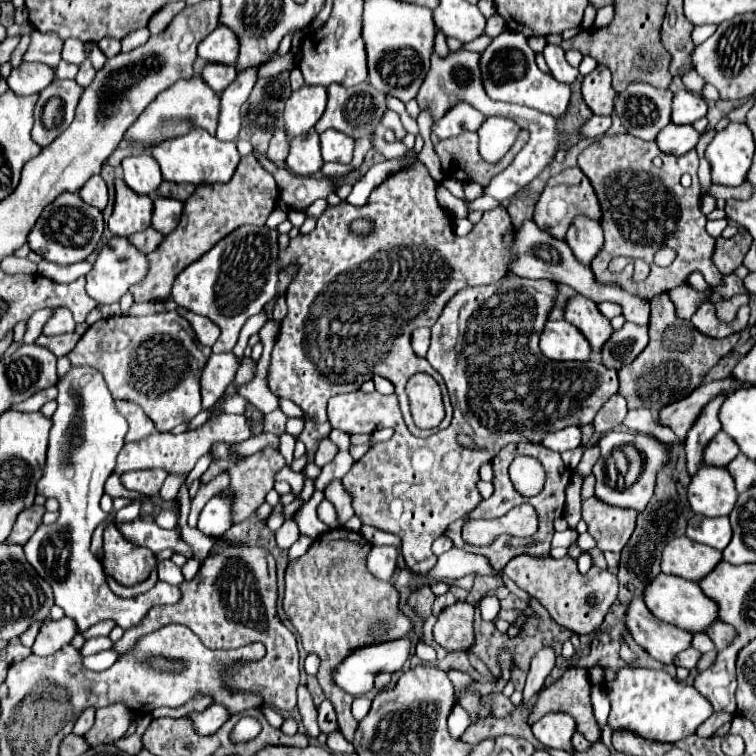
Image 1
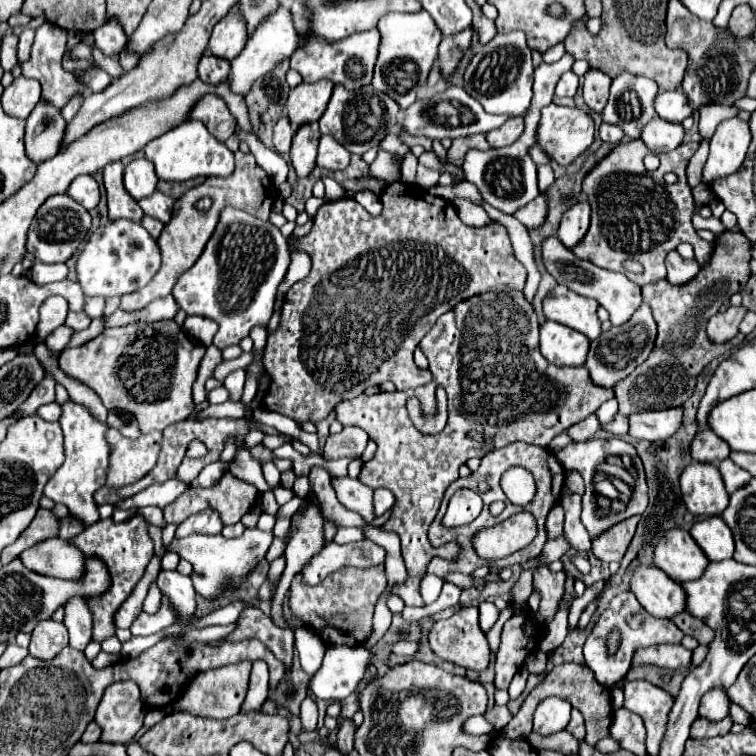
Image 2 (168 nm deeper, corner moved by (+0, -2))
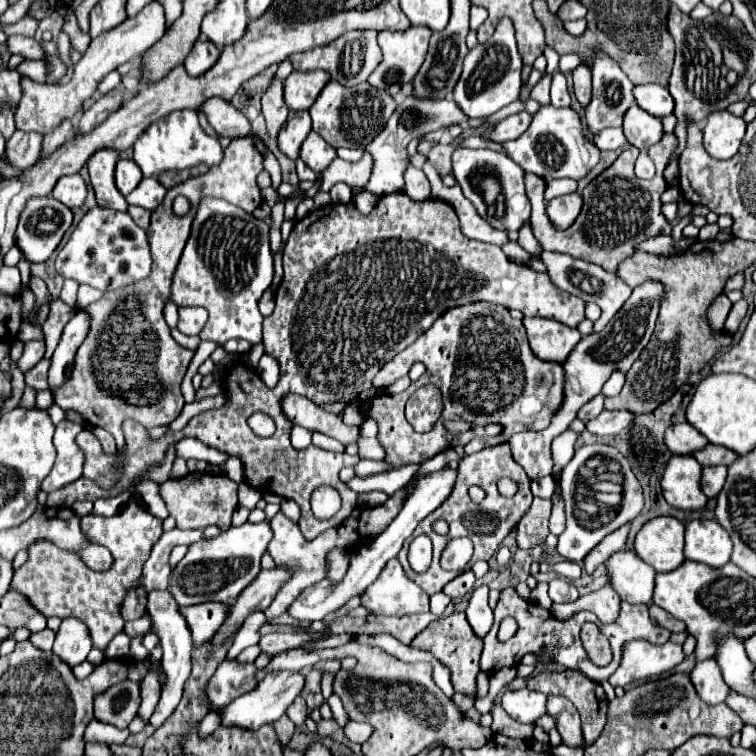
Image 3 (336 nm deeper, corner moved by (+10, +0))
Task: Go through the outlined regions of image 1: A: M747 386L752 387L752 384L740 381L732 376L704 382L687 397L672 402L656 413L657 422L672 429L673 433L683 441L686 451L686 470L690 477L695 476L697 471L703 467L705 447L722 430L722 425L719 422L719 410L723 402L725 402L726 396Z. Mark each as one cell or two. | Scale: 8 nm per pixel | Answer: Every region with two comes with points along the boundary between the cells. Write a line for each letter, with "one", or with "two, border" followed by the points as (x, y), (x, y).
A: two, border (725, 396), (719, 394), (704, 407), (686, 432), (683, 441)

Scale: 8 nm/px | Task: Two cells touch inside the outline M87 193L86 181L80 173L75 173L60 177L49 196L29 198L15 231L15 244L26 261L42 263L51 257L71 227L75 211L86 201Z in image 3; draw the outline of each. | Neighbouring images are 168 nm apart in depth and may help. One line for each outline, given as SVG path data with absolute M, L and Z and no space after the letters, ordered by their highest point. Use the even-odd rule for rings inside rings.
M75 173L60 177L52 191L52 196L70 207L72 211L77 211L86 201L87 193L86 181L80 173Z
M52 194L29 198L28 205L22 211L15 231L15 244L23 253L23 258L30 263L47 261L61 243L61 239L71 227L75 217L75 211L55 199Z

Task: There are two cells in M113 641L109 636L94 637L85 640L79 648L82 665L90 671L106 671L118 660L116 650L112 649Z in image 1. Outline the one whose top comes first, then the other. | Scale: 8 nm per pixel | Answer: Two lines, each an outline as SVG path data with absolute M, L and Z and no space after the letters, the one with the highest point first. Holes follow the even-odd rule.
M99 636L94 637L89 640L85 640L82 647L79 648L79 654L81 658L95 655L102 651L108 651L109 648L112 648L113 641L109 636Z
M109 648L108 651L102 651L95 655L82 658L82 665L90 671L100 672L109 669L117 660L118 654L116 653L116 650Z

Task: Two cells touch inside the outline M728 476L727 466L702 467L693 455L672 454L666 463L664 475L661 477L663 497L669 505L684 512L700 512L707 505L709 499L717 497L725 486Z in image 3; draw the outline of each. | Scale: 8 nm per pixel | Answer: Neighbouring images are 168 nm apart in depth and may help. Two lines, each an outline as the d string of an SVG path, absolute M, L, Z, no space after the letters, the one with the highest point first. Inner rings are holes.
M672 454L661 477L663 497L669 505L684 512L700 512L709 496L701 488L703 468L693 455Z
M708 466L703 468L701 488L710 499L716 498L725 486L728 476L727 466Z

